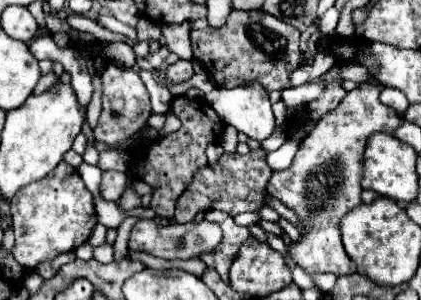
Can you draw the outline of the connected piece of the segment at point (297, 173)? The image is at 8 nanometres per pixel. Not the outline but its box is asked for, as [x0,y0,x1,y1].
[266,73,402,275]

